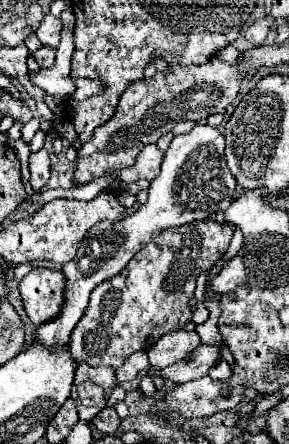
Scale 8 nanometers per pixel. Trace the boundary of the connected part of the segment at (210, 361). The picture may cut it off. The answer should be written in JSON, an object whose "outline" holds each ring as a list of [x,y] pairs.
{"outline":[[[199,344],[187,358],[179,360],[173,366],[167,366],[159,370],[159,376],[163,380],[171,380],[175,384],[183,384],[189,380],[197,380],[207,376],[209,368],[219,360],[221,348],[219,346],[203,346]]]}

